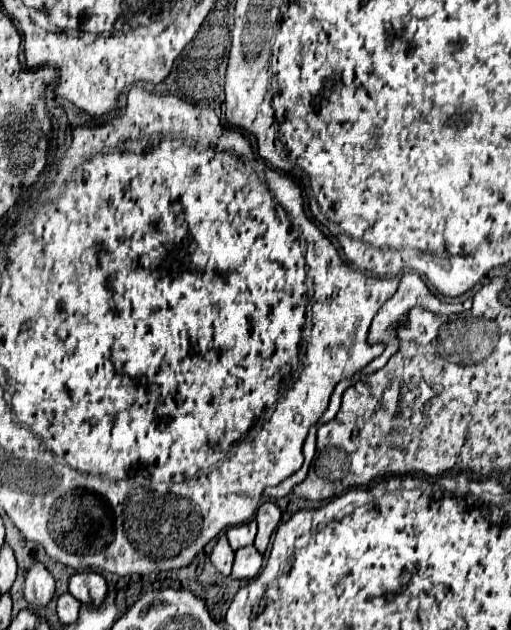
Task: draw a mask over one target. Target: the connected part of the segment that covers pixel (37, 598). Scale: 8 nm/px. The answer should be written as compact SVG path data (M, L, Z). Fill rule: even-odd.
M32 563L24 575L24 597L30 605L48 605L54 597L54 577L40 563Z

